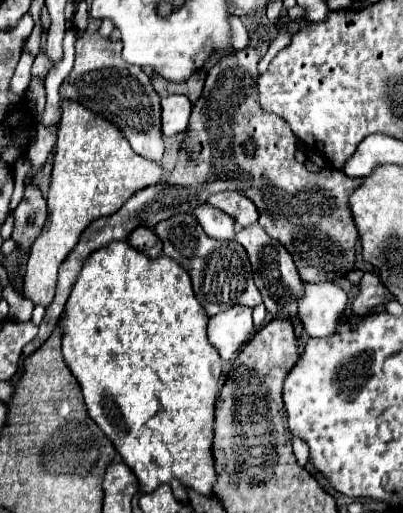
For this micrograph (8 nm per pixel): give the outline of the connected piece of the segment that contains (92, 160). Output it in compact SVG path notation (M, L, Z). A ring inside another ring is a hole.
M63 101L61 109L63 117L47 197L49 217L41 235L31 245L25 271L25 297L43 307L53 301L57 269L77 245L83 229L97 217L113 215L139 189L159 183L163 173L159 163L135 155L125 135L103 117L77 105L77 101Z

